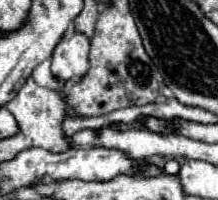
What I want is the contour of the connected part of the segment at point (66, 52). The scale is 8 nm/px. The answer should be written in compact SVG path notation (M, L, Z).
M76 31L72 37L62 39L52 55L52 73L60 81L68 81L72 77L80 77L88 71L88 49L90 39Z

